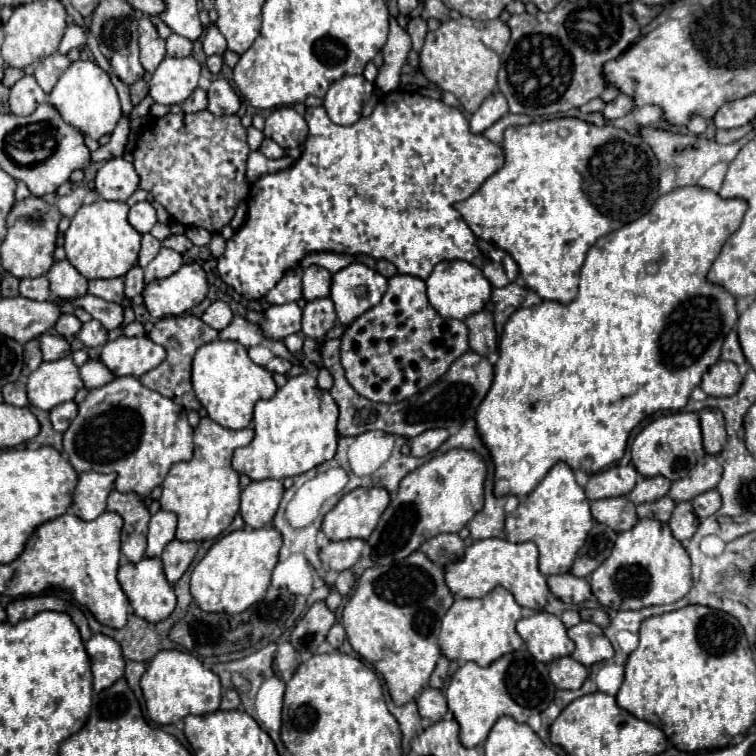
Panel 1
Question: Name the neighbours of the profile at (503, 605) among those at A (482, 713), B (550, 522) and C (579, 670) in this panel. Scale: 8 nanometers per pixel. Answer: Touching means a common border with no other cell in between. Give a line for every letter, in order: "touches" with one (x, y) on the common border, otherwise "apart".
A: touches (493, 660)
B: apart
C: apart

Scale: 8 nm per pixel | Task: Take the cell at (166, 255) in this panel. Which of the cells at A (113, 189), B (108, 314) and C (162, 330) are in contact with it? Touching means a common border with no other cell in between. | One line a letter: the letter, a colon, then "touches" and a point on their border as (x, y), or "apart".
A: apart
B: apart
C: apart

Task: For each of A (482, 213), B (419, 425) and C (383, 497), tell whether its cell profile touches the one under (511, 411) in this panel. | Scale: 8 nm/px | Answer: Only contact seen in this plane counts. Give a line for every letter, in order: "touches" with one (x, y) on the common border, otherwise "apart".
A: touches (590, 247)
B: touches (487, 392)
C: apart

